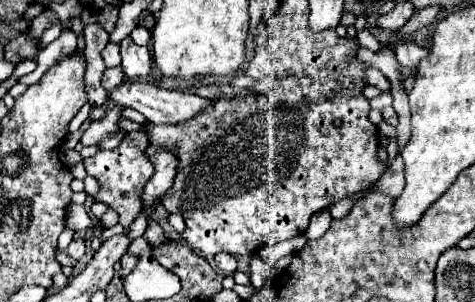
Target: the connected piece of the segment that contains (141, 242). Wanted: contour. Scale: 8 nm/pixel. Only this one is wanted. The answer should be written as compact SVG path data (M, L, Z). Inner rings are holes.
M143 237L135 239L135 241L131 243L131 247L127 249L127 253L137 255L137 257L139 257L139 261L147 261L147 241L145 241Z

